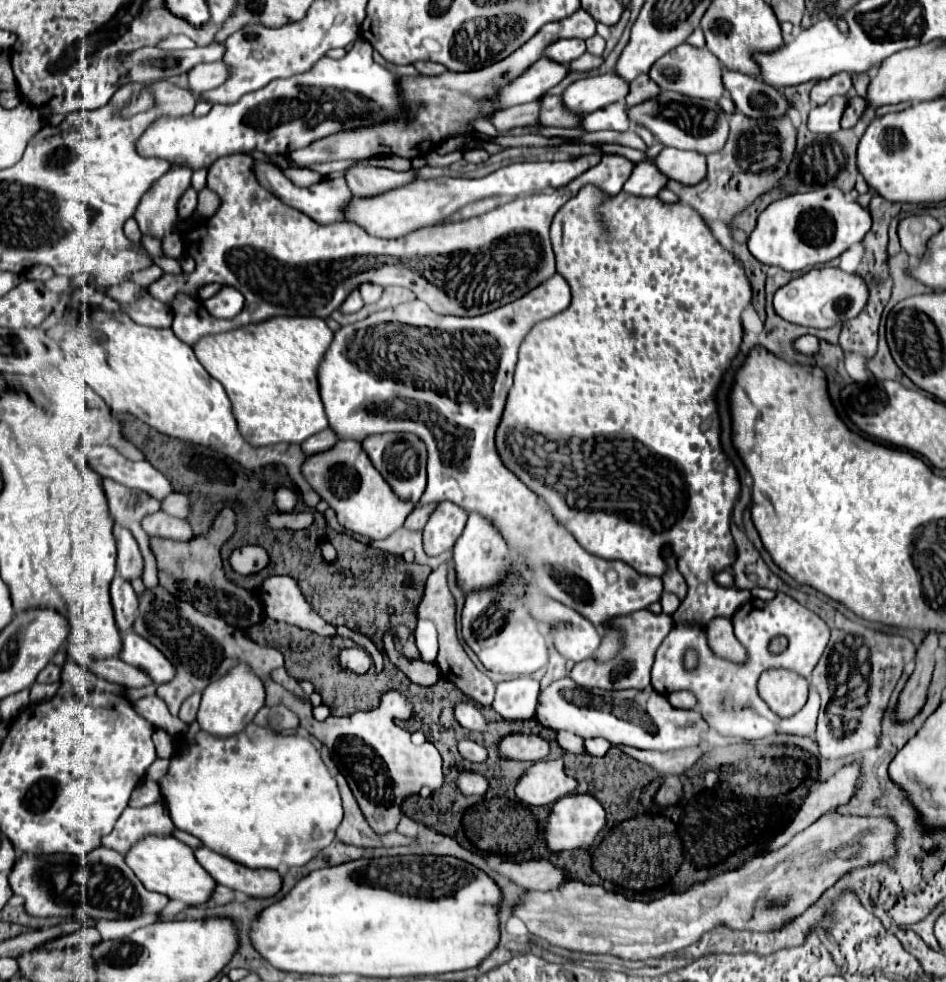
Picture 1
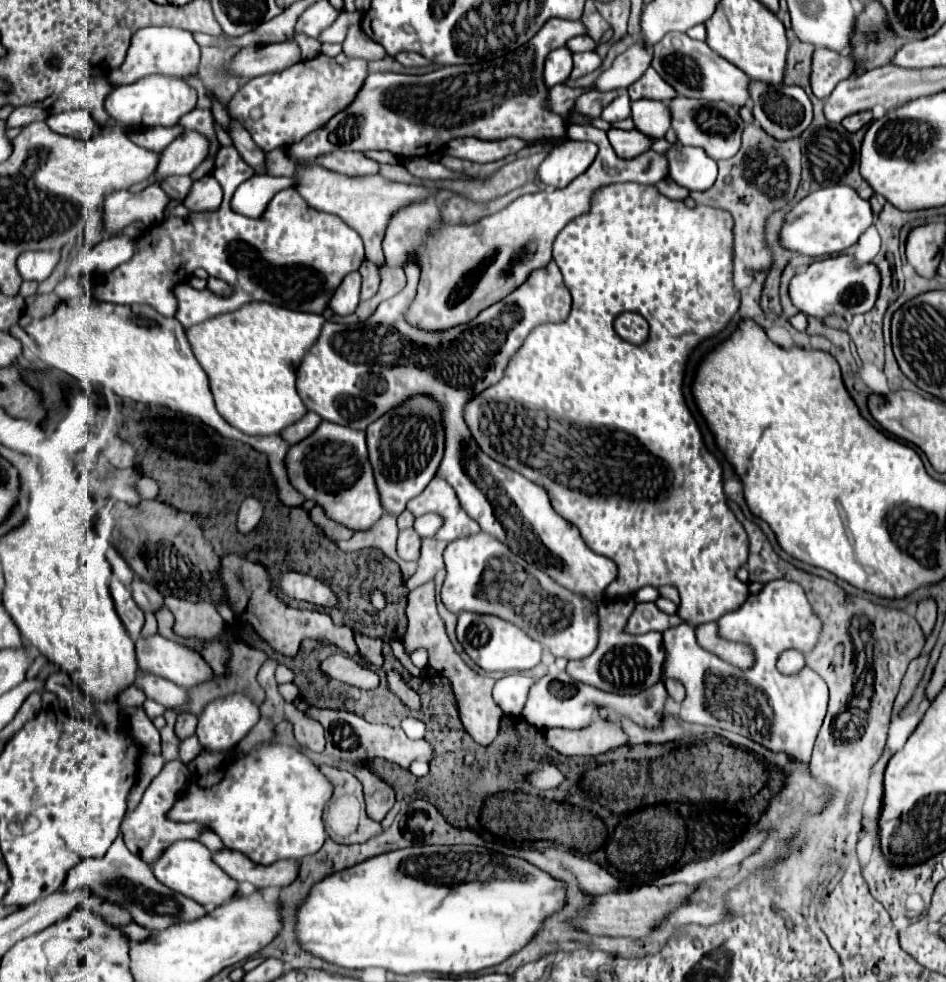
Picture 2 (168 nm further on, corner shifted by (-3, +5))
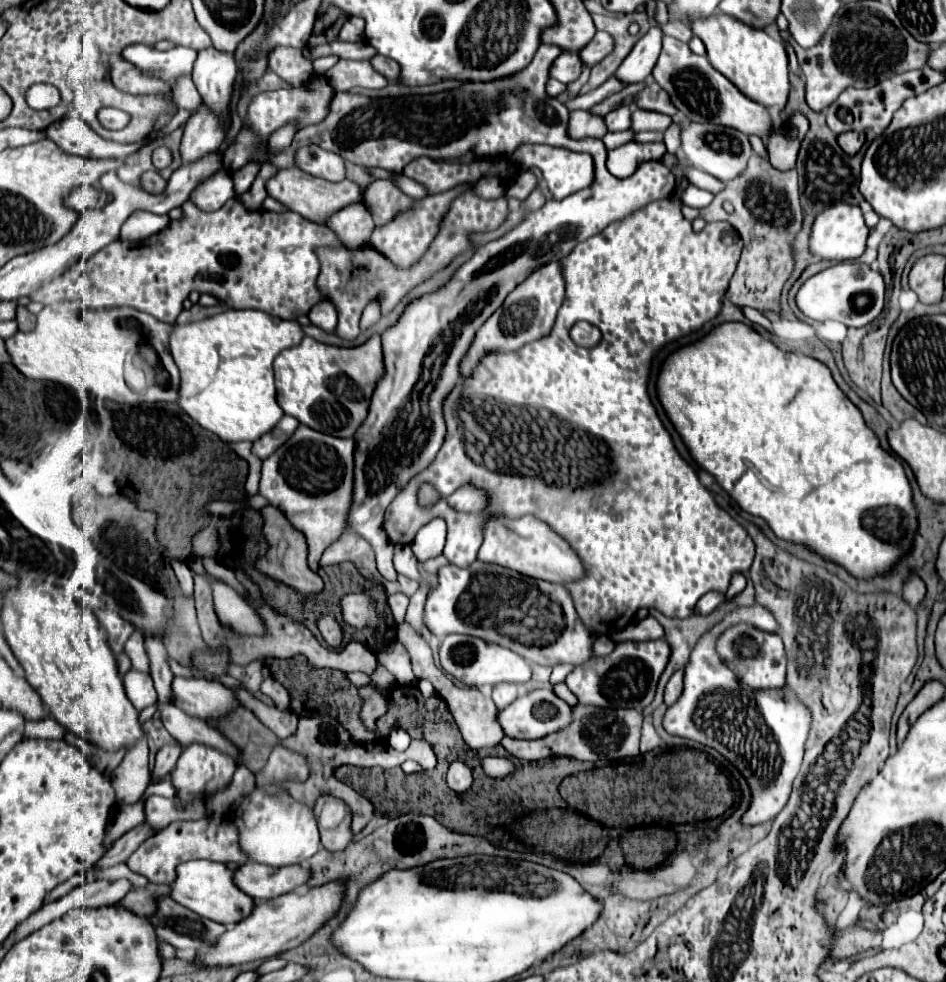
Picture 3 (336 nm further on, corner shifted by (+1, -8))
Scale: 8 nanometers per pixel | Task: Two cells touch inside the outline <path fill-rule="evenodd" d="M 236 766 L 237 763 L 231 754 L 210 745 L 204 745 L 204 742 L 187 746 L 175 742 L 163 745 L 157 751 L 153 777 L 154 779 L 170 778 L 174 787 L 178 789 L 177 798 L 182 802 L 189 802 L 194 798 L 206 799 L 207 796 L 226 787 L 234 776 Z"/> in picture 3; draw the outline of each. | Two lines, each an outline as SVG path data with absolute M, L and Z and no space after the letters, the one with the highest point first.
M175 742L173 744L163 745L155 757L155 766L153 771L154 779L163 779L172 772L178 758L182 753L183 745Z
M197 742L183 746L178 762L176 762L172 772L169 773L168 778L178 789L177 798L182 802L189 802L194 798L206 799L207 796L226 787L234 776L236 766L235 759L228 752L215 749L210 745L204 745L204 742Z

